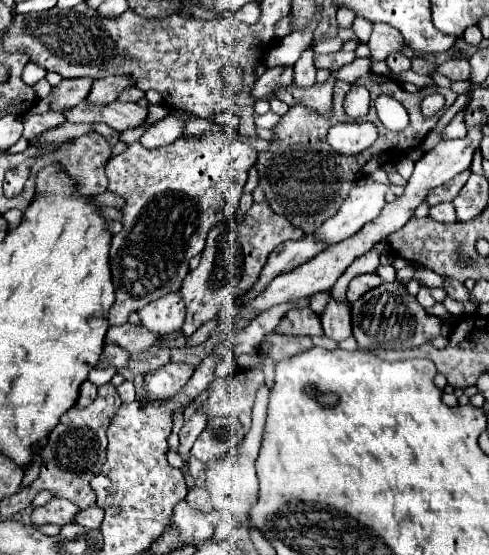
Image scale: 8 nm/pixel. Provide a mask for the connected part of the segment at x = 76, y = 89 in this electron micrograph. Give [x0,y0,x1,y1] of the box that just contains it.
[51,78,93,112]

